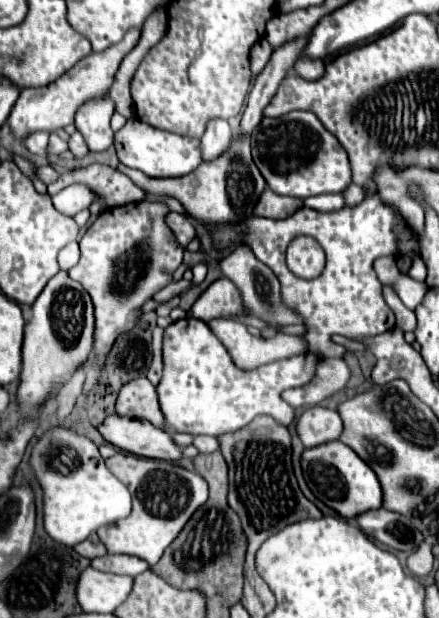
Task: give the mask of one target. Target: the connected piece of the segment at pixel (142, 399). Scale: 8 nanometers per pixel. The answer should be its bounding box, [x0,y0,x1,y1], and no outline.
[116,378,170,432]

